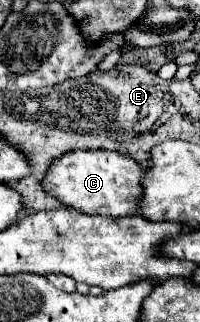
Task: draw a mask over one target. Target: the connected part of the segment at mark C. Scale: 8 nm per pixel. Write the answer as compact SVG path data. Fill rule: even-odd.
M73 150L65 154L45 176L45 190L63 204L89 214L101 216L135 216L143 198L141 180L147 174L137 160L111 150Z

